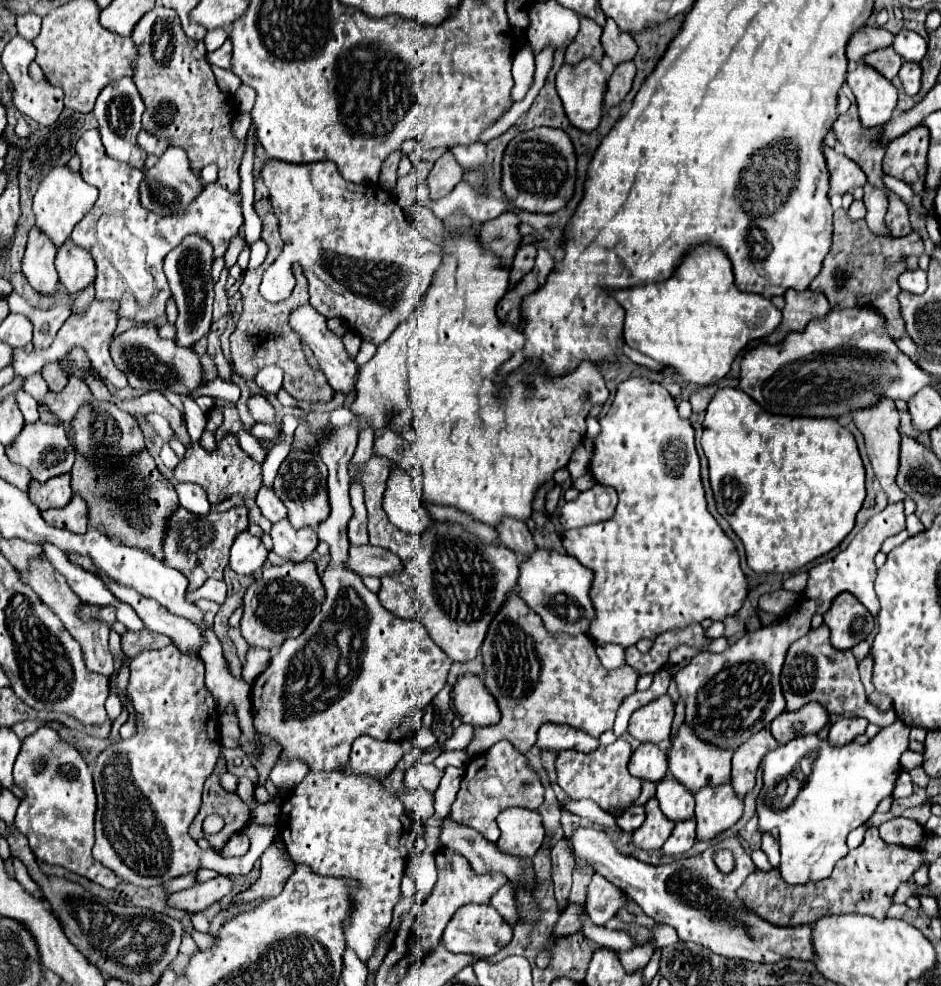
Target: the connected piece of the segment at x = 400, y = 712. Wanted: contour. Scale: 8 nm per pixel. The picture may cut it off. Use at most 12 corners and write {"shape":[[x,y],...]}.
{"shape":[[322,446],[326,600],[252,684],[280,760],[350,772],[404,740],[452,660],[346,566],[348,460]]}

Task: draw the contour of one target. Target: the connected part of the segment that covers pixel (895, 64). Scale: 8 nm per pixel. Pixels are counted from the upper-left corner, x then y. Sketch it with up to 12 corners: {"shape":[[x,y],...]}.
{"shape":[[892,46],[870,52],[864,62],[892,80],[902,58]]}

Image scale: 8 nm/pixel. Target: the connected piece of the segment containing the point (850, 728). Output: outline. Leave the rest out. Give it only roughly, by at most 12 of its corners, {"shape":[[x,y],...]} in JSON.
{"shape":[[840,718],[830,726],[828,744],[846,746],[864,734],[866,718]]}

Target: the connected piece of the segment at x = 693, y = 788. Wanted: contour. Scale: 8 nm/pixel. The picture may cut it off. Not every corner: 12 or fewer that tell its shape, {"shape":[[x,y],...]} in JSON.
{"shape":[[682,726],[668,770],[690,792],[730,782],[732,750]]}

